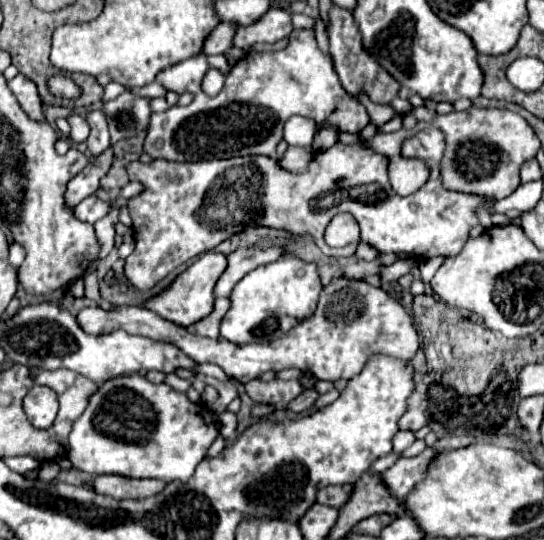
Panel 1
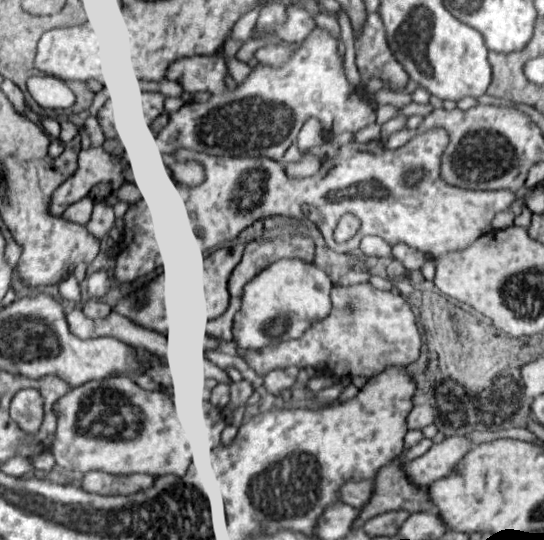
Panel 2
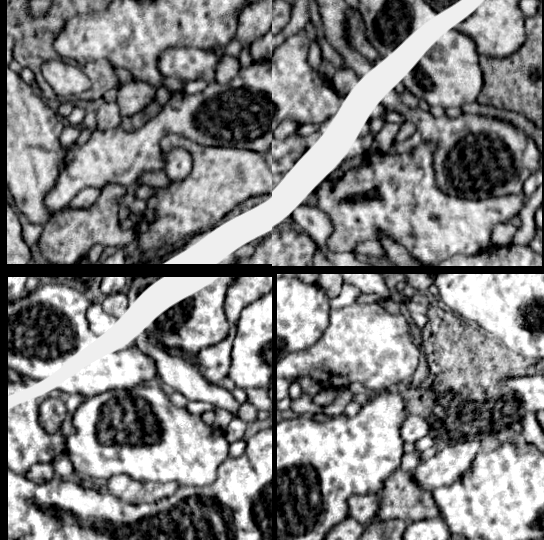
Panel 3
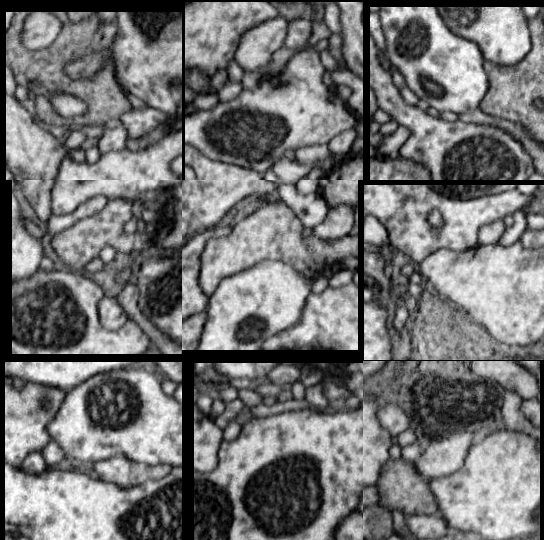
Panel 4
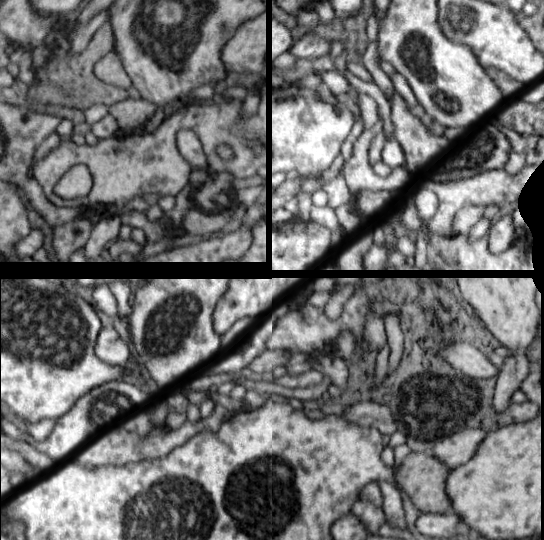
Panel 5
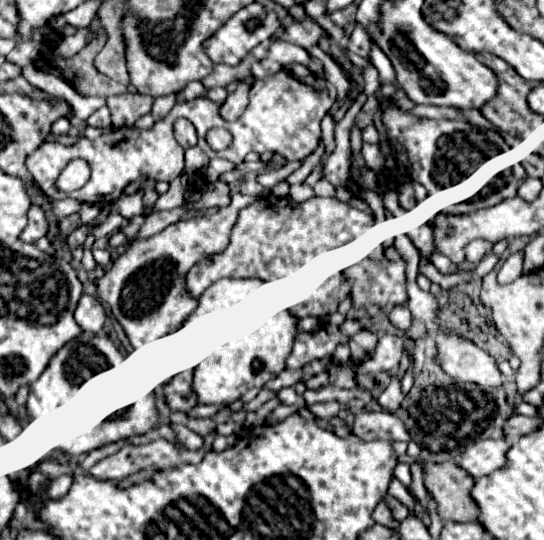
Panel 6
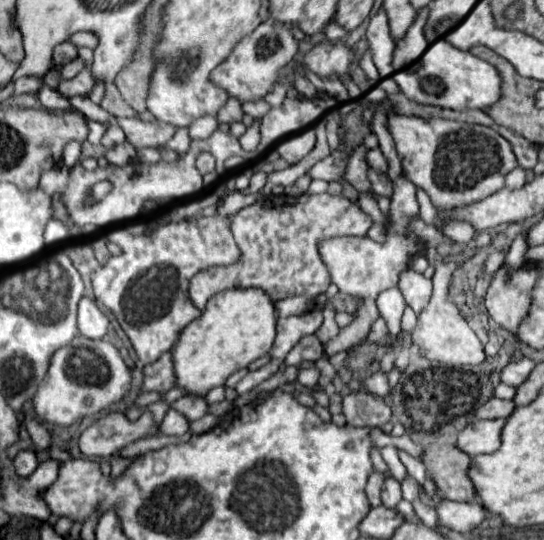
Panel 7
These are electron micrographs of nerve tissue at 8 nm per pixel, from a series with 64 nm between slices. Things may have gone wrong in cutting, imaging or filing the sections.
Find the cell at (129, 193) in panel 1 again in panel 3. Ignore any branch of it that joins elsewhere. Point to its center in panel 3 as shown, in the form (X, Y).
(156, 180)

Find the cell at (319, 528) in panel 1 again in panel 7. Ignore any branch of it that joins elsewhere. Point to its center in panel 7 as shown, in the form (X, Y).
(383, 522)

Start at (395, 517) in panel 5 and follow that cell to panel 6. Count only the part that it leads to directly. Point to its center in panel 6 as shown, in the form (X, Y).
(398, 490)

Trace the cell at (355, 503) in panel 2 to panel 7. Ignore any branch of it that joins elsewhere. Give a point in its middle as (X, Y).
(392, 493)

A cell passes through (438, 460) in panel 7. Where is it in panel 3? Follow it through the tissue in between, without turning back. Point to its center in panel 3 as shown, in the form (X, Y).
(402, 498)

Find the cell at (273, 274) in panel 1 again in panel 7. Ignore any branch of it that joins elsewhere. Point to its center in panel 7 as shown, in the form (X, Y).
(240, 327)

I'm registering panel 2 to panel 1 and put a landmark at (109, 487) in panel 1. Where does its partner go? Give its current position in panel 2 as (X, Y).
(99, 490)

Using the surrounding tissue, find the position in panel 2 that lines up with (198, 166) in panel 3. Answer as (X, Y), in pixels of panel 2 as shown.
(214, 176)

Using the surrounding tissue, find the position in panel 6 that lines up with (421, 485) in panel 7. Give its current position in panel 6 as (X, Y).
(433, 503)

